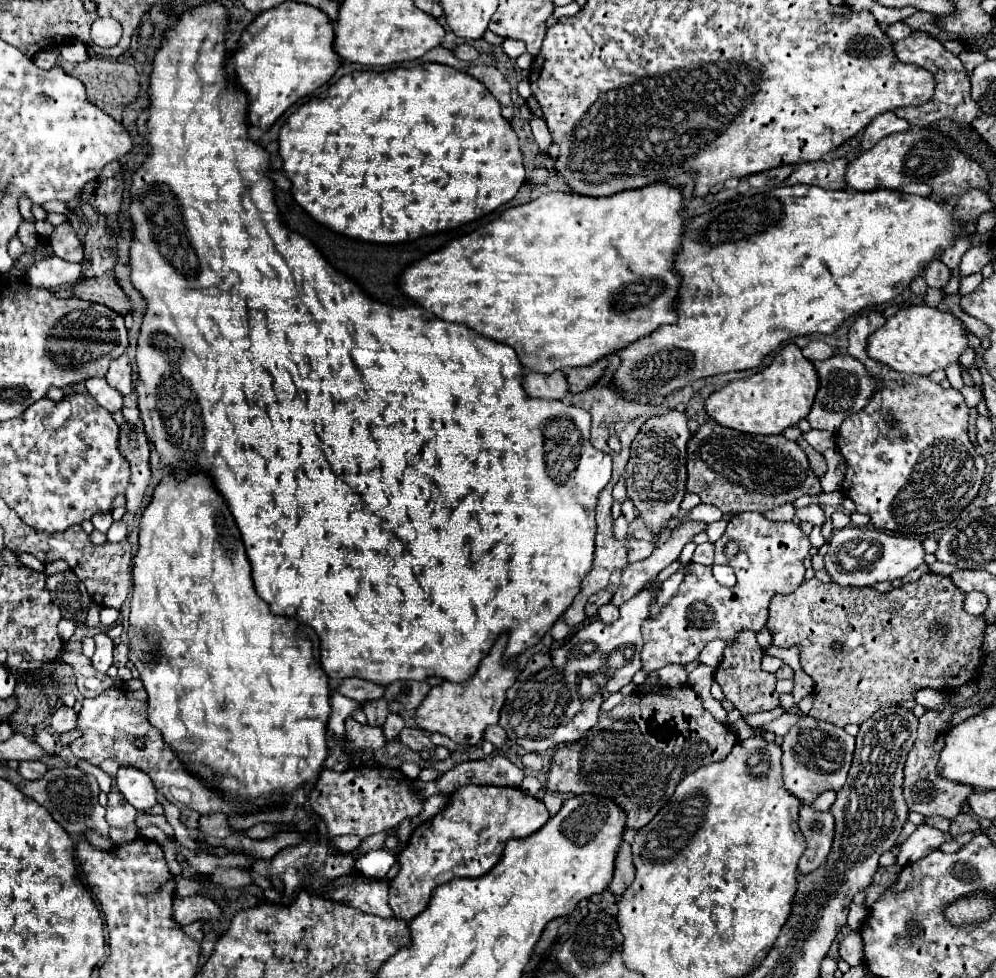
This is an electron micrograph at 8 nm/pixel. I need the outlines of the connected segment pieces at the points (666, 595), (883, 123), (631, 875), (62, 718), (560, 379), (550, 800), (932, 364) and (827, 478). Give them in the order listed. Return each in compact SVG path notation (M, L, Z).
M685 567L683 569L679 569L677 573L673 573L663 585L661 585L661 591L659 591L659 595L657 595L657 605L659 605L659 609L663 609L673 597L675 597L675 591L679 589L679 583L683 581L683 575L685 575L687 571L685 571Z
M883 113L879 117L875 117L867 127L865 127L865 133L863 133L863 141L861 145L865 149L871 149L877 141L881 141L883 137L891 135L891 133L901 133L901 131L907 131L911 125L905 121L905 119L899 119L897 115L893 113Z
M623 843L619 853L617 853L617 859L615 859L615 875L613 875L613 881L609 885L609 891L615 897L619 897L633 883L633 879L635 879L635 865L633 865L631 845Z
M59 707L55 709L53 717L51 717L51 727L57 731L57 733L63 733L63 731L73 731L75 729L75 711L73 709L67 709L67 707Z
M531 371L525 373L527 377L523 379L523 387L531 397L539 399L559 399L559 401L569 401L571 391L569 383L563 371L555 371L551 375L535 375Z
M545 793L545 797L543 797L543 803L547 805L547 809L549 809L549 813L551 815L555 815L559 809L561 809L561 805L563 805L563 799L557 795L557 793Z
M911 305L889 317L887 323L869 337L867 353L871 359L885 363L893 371L929 375L937 369L947 369L949 363L959 363L967 347L967 327L961 319L947 311L939 311L937 307Z
M837 447L827 449L823 455L827 459L827 471L821 477L821 487L823 491L839 491L843 477L845 477L845 461L841 453L837 451Z

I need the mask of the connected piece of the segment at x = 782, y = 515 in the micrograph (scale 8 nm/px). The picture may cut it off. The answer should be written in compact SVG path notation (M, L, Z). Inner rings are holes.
M787 503L787 505L779 505L779 507L771 509L771 511L767 511L765 517L771 519L771 521L791 521L795 517L795 513L797 513L795 505Z

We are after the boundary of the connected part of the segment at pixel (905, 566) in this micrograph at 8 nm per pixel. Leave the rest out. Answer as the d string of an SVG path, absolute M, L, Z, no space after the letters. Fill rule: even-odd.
M845 527L833 533L829 541L829 553L825 555L825 569L839 585L853 587L871 587L877 581L901 579L909 571L917 569L923 563L925 551L919 539L887 535L885 531L871 531L863 527Z

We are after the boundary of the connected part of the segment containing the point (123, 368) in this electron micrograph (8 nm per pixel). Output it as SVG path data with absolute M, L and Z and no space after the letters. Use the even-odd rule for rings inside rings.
M121 355L119 359L113 359L105 379L113 389L121 391L121 395L129 395L133 391L133 387L131 387L133 377L131 377L131 361L129 361L129 357Z

